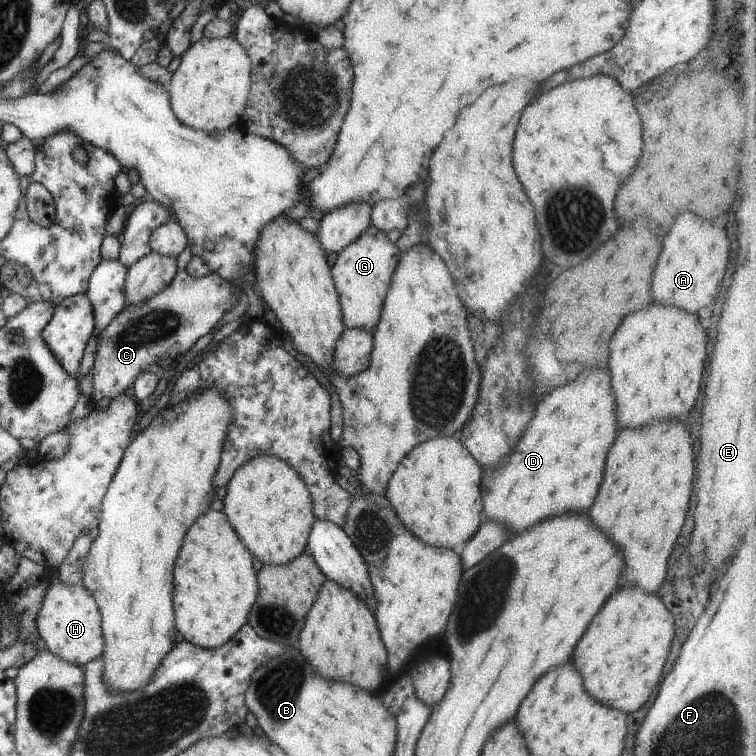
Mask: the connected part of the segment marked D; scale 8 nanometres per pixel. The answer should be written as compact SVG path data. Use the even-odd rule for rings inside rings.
M583 370L573 382L553 388L537 402L533 418L527 422L507 462L499 470L481 474L485 516L505 524L507 530L521 532L553 514L585 514L595 501L601 466L613 444L615 430L615 400L607 370Z

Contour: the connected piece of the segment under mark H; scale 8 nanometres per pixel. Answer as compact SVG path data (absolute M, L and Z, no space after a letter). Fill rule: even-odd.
M51 577L35 625L40 645L63 661L81 667L102 654L104 642L100 613L90 592L85 591L81 585L67 586Z

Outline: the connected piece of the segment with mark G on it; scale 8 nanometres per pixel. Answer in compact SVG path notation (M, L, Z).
M370 225L338 255L330 274L338 295L345 329L363 328L372 331L379 321L383 298L389 288L400 251L382 231Z

